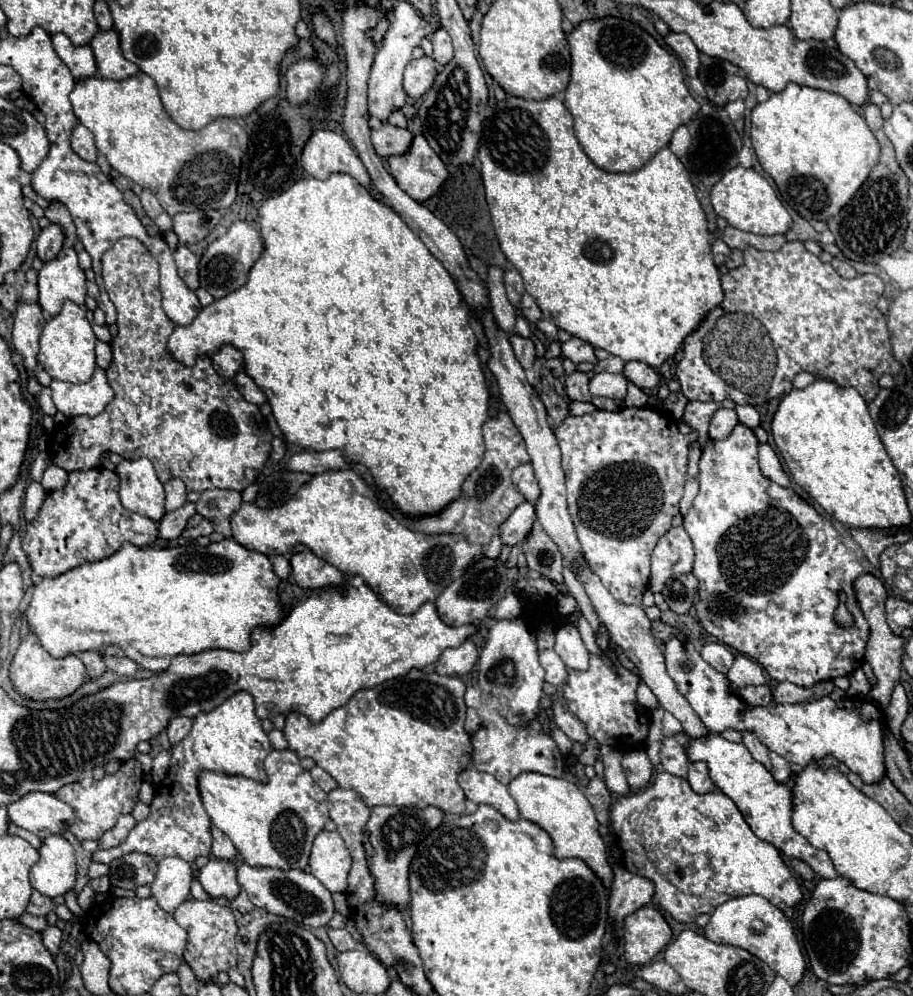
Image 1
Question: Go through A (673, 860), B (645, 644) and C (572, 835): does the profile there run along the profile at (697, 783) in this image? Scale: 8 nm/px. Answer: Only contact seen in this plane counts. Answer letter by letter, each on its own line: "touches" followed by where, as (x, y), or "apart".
A: touches (695, 791)
B: apart
C: apart

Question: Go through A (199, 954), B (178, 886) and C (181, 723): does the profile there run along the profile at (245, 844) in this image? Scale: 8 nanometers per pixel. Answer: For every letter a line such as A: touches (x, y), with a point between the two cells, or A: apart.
A: apart
B: apart
C: apart

